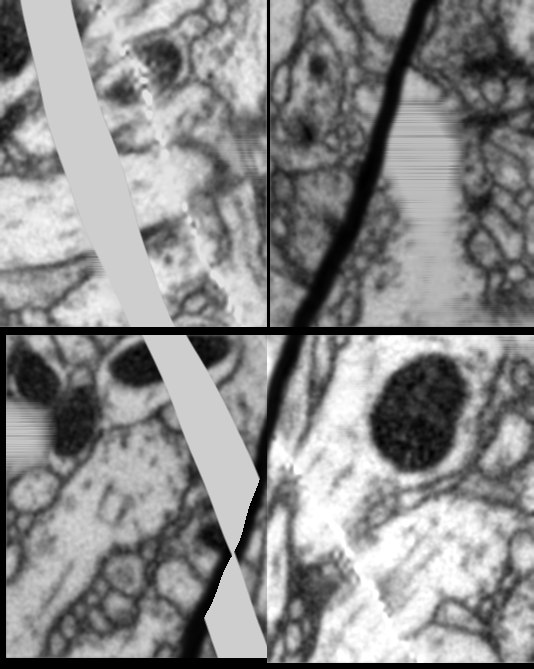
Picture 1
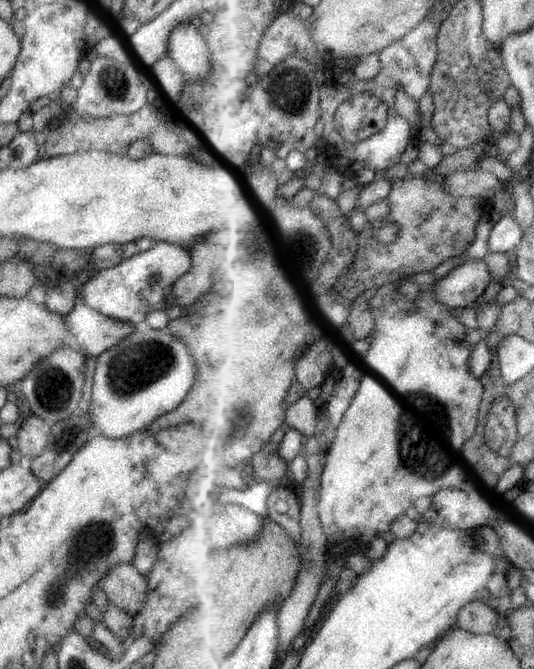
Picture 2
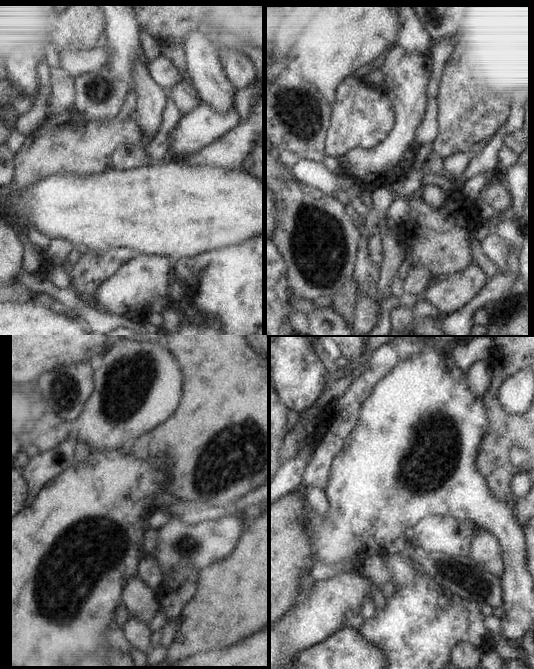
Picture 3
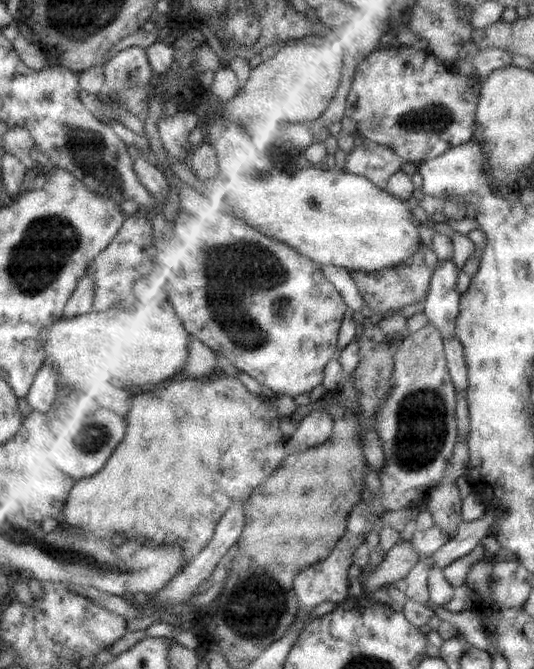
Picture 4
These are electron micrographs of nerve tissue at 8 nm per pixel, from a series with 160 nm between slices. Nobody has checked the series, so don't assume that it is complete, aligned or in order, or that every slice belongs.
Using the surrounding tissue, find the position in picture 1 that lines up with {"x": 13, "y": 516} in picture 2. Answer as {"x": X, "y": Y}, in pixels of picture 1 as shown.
{"x": 20, "y": 527}

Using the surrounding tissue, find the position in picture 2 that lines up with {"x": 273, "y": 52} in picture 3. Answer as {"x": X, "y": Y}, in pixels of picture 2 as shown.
{"x": 273, "y": 42}

